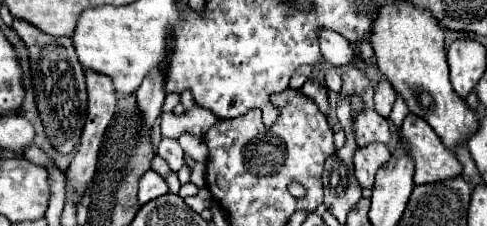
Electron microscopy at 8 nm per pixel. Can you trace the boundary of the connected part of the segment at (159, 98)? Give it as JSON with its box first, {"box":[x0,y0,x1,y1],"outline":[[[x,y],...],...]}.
{"box":[138,68,166,124],"outline":[[[154,68],[148,72],[148,76],[142,80],[138,88],[138,106],[142,106],[142,112],[146,114],[146,122],[154,124],[156,116],[162,112],[162,104],[166,98],[164,90],[166,74],[162,68]]]}

